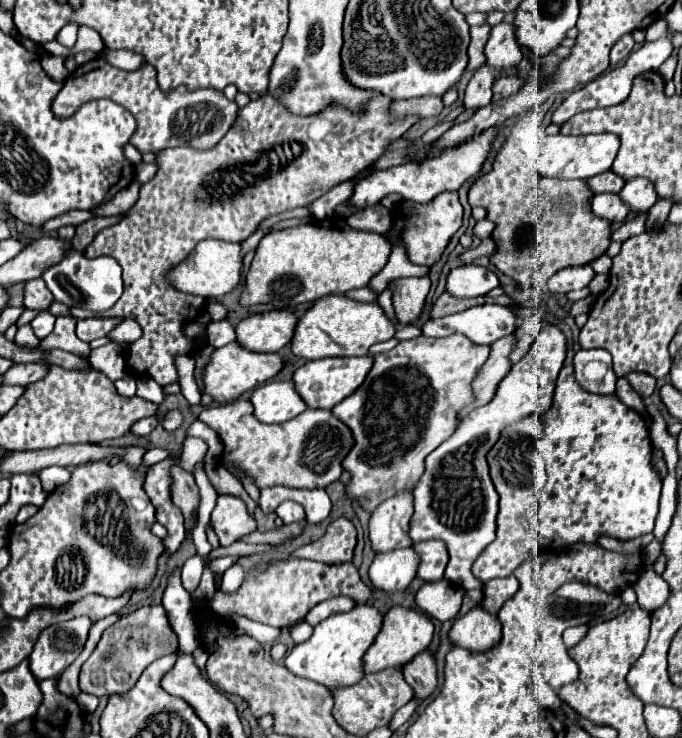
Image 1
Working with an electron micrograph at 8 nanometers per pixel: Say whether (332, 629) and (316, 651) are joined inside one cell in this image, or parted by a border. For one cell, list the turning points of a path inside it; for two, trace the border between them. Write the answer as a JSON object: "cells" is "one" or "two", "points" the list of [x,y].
{"cells":"one","points":[[327,641]]}

